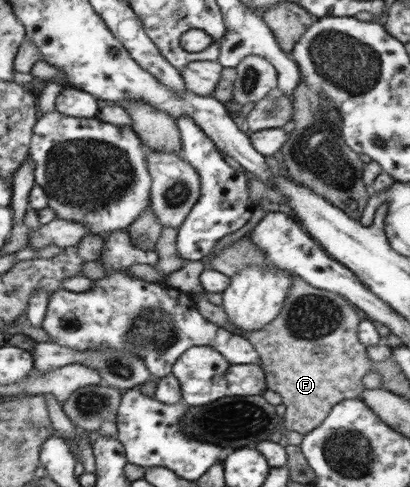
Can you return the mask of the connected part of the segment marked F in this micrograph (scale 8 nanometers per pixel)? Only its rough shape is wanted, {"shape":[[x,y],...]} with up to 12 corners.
{"shape":[[295,277],[271,323],[254,345],[281,429],[308,434],[366,389],[360,310]]}

